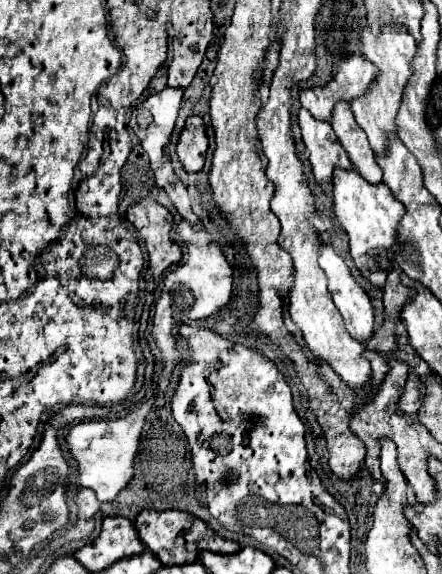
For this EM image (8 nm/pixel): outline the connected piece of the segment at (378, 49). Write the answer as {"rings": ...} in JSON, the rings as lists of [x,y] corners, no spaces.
{"rings":[[[367,18],[363,22],[363,38],[361,38],[361,42],[363,42],[363,56],[377,66],[377,78],[373,80],[373,86],[367,90],[365,96],[355,98],[351,102],[351,110],[353,110],[353,116],[355,116],[357,124],[367,134],[373,152],[381,154],[385,150],[385,144],[387,144],[387,134],[397,132],[395,116],[397,116],[397,110],[399,110],[399,104],[401,104],[403,88],[405,88],[405,84],[407,84],[409,76],[411,76],[409,66],[411,66],[411,60],[415,56],[417,44],[415,44],[413,36],[397,22],[387,22],[381,28],[379,34],[373,34]]]}

